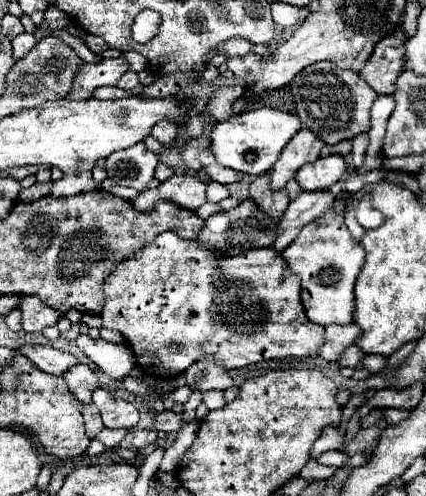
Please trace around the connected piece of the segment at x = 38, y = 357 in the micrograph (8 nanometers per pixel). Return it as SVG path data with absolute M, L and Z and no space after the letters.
M24 345L20 347L20 351L30 359L34 361L34 365L48 373L48 375L64 375L72 365L78 363L78 359L66 351L60 351L60 349L54 349L54 347L48 347L48 345Z

